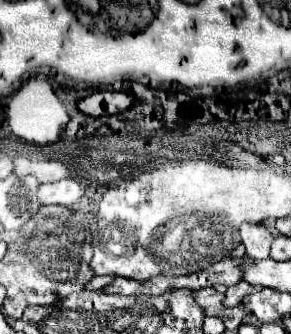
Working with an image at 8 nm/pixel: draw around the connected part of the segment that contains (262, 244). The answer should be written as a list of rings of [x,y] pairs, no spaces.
[[[242,225],[240,235],[242,235],[242,243],[246,247],[248,257],[254,257],[254,259],[268,257],[274,235],[264,225]]]

